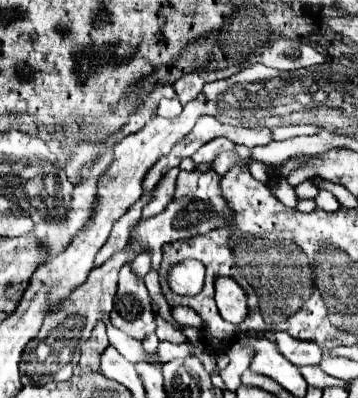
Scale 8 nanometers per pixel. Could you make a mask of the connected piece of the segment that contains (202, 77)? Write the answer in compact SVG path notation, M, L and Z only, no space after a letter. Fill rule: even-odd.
M193 72L193 74L185 74L183 78L179 78L175 82L175 92L181 104L187 104L191 98L195 98L207 82L211 82L211 72Z

